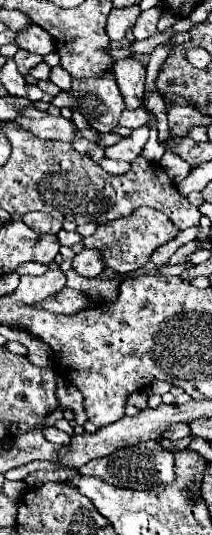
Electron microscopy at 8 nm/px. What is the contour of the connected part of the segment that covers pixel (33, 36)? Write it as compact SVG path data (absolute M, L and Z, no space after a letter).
M30 24L26 28L26 32L22 34L22 42L24 42L24 48L28 52L40 54L40 56L54 52L54 38L36 24Z

